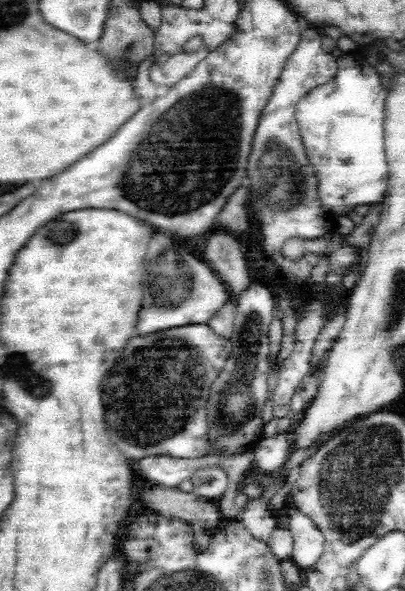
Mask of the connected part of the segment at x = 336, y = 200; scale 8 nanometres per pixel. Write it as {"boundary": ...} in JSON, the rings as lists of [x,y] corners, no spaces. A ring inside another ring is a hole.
{"boundary":[[[342,55],[340,61],[337,61],[337,72],[335,76],[326,83],[316,86],[311,89],[302,99],[295,109],[295,120],[298,122],[299,133],[301,134],[302,141],[304,141],[304,149],[306,149],[306,157],[312,165],[312,169],[316,171],[316,177],[318,177],[318,197],[320,197],[319,203],[322,207],[330,212],[334,216],[346,216],[348,211],[353,211],[358,205],[374,205],[374,203],[382,203],[382,197],[386,195],[386,183],[389,176],[389,169],[387,159],[384,157],[384,122],[385,122],[385,109],[386,109],[386,89],[380,82],[378,73],[374,70],[374,67],[370,65],[362,65],[358,63],[356,59],[352,59],[350,55]]]}

